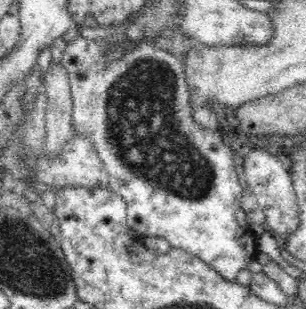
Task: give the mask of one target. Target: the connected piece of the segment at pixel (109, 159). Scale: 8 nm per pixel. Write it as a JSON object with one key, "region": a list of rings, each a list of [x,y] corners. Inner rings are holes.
{"region":[[[79,36],[77,39],[68,42],[60,64],[68,71],[68,80],[71,86],[73,104],[71,116],[72,131],[73,134],[84,135],[84,137],[88,137],[93,142],[95,151],[109,174],[110,188],[125,200],[127,223],[137,236],[141,238],[146,236],[164,237],[171,245],[171,248],[187,251],[190,255],[200,258],[201,261],[209,264],[209,267],[217,271],[217,274],[221,275],[225,280],[237,282],[238,273],[242,269],[246,269],[259,253],[259,237],[255,236],[250,227],[239,226],[237,220],[235,220],[235,213],[237,213],[237,209],[241,208],[242,197],[247,188],[239,179],[231,149],[223,143],[221,133],[219,131],[205,130],[200,123],[195,121],[191,104],[189,104],[190,94],[182,62],[180,51],[163,51],[155,40],[139,39],[139,41],[119,41],[119,43],[114,43],[114,40],[109,40],[109,38],[91,40]],[[113,51],[120,51],[122,55],[110,61],[108,56]]]}

